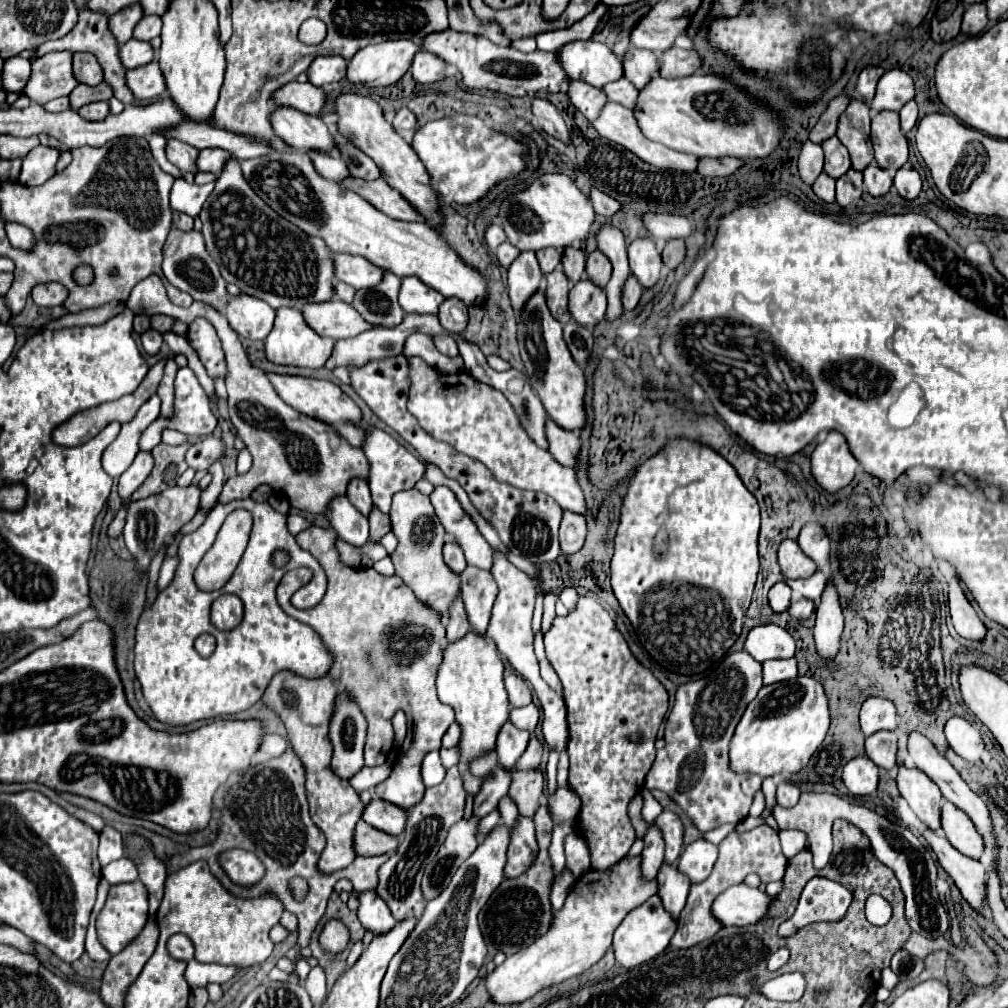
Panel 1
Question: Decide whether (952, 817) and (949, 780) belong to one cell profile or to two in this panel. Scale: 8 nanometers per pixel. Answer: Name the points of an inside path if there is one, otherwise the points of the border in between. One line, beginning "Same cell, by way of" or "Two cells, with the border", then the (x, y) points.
Two cells, with the border (943, 801), (949, 800), (953, 805), (965, 811), (967, 815), (970, 815), (976, 830), (983, 836), (985, 842), (984, 854)

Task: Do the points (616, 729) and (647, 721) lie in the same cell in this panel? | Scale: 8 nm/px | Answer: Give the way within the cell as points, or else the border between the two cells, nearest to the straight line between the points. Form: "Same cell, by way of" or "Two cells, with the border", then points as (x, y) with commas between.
Same cell, by way of (632, 727)

